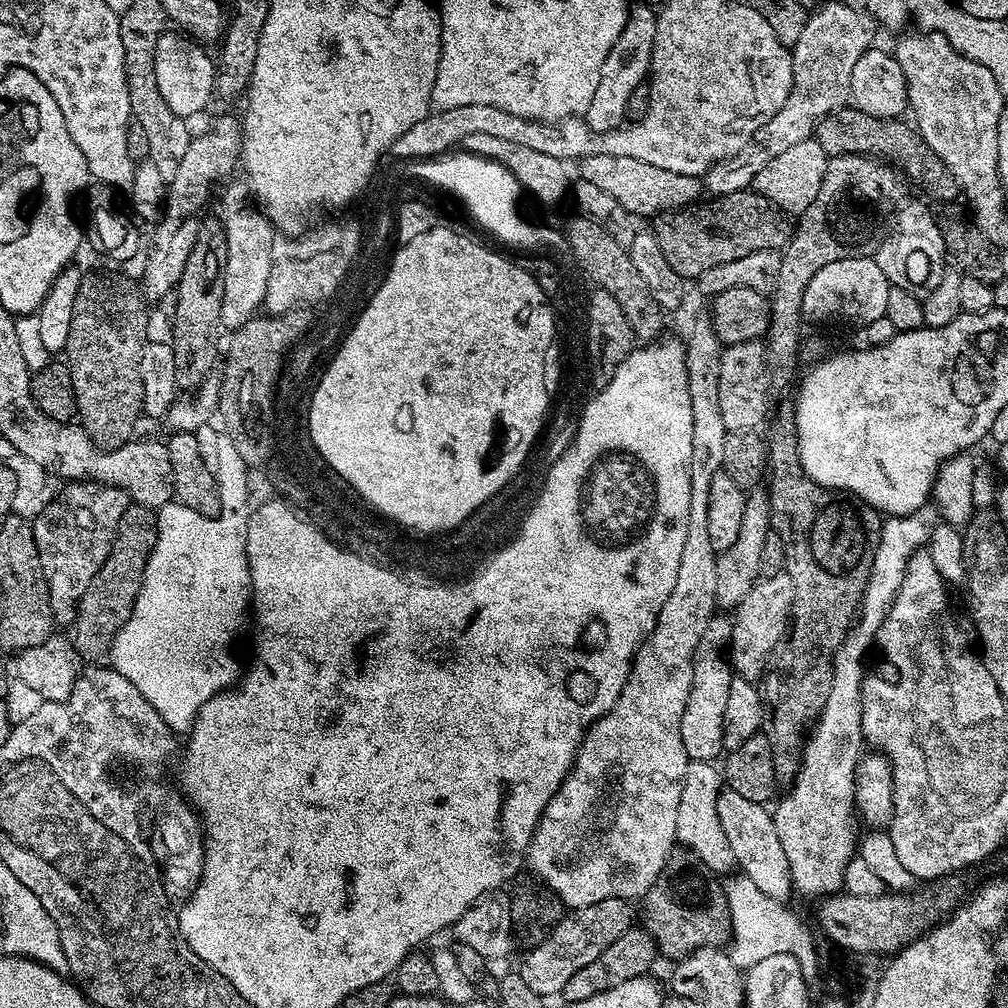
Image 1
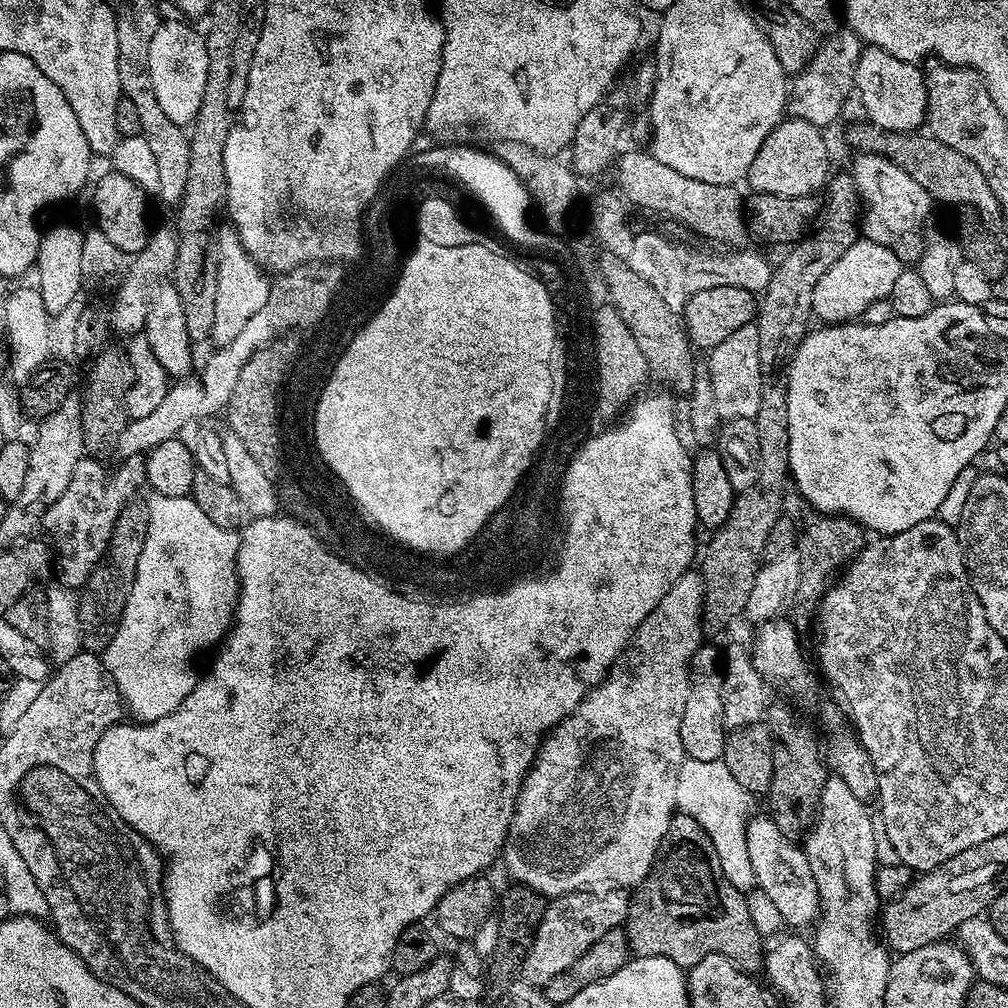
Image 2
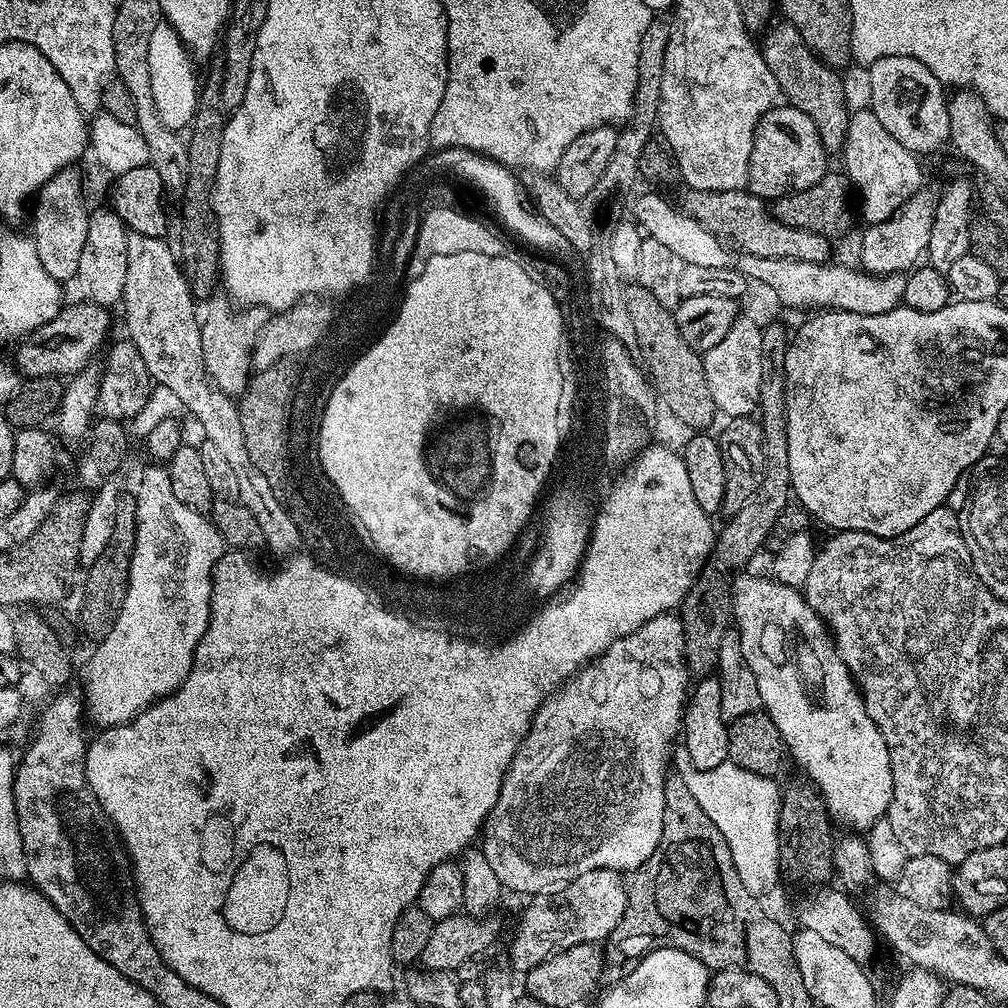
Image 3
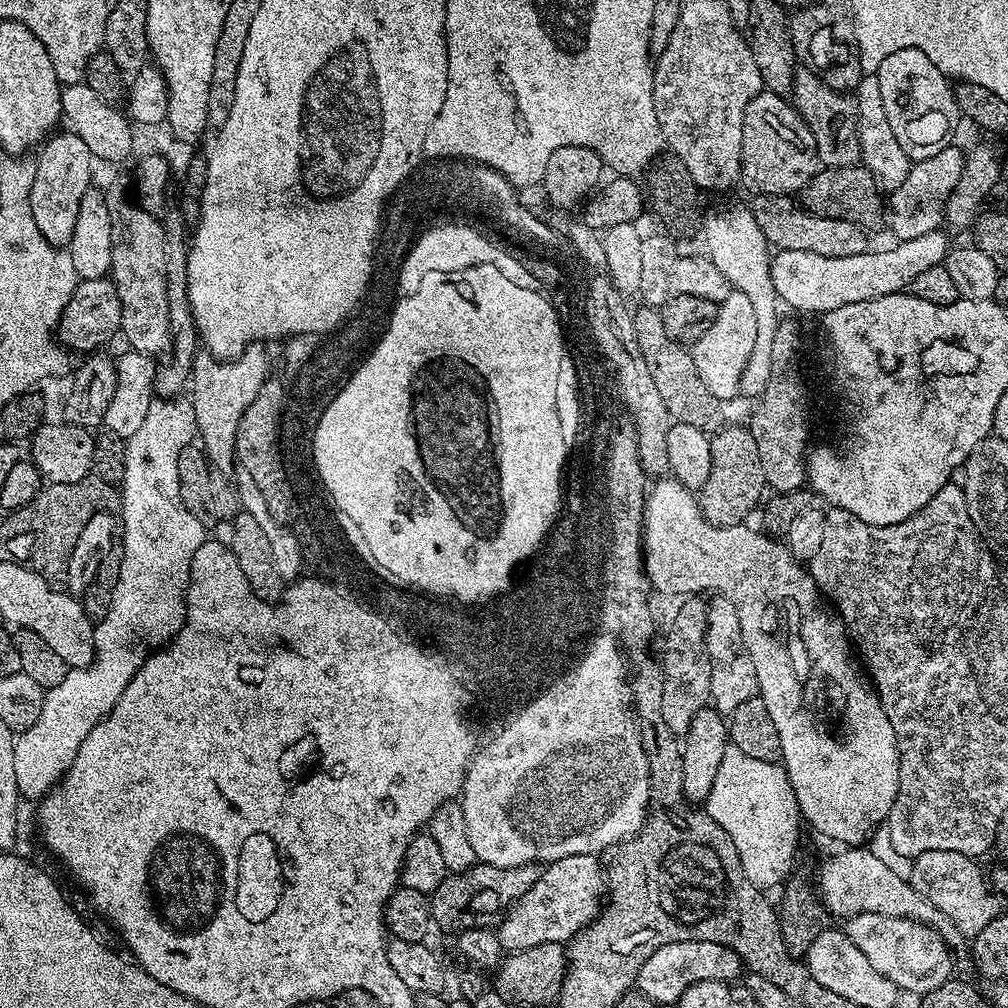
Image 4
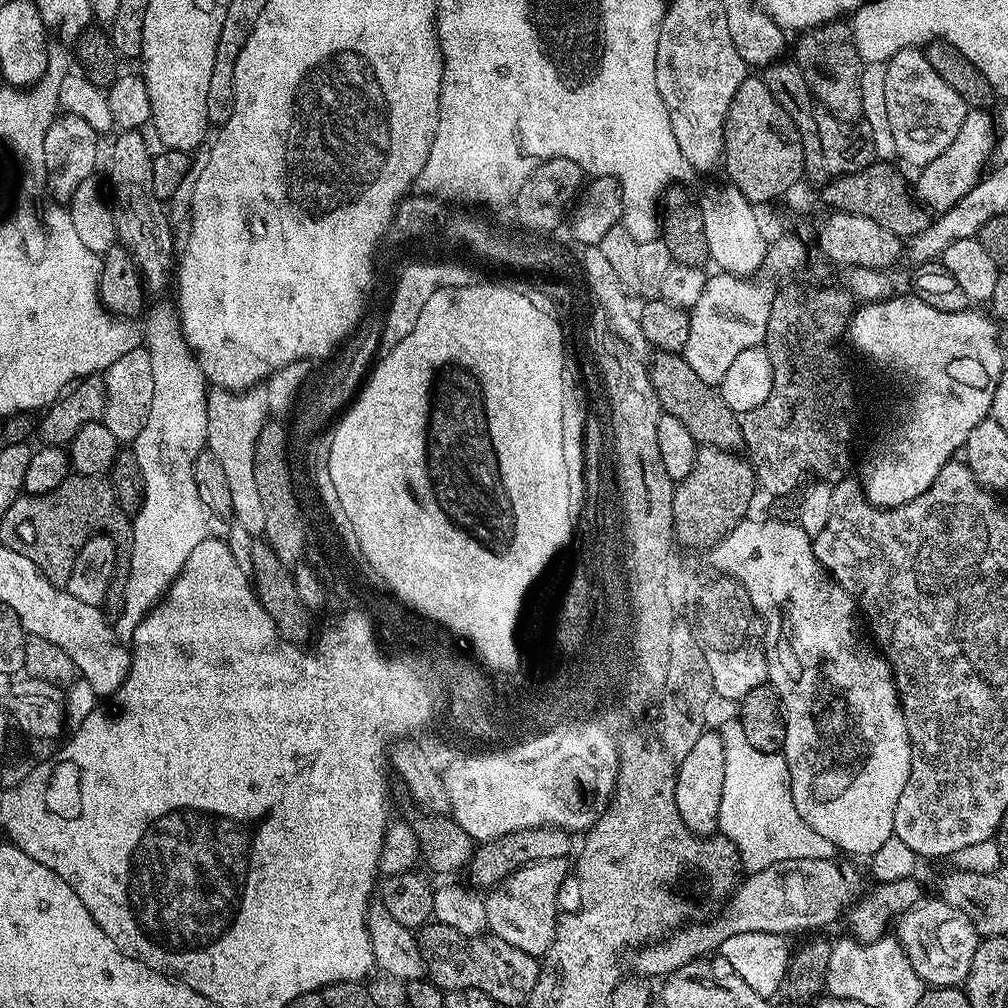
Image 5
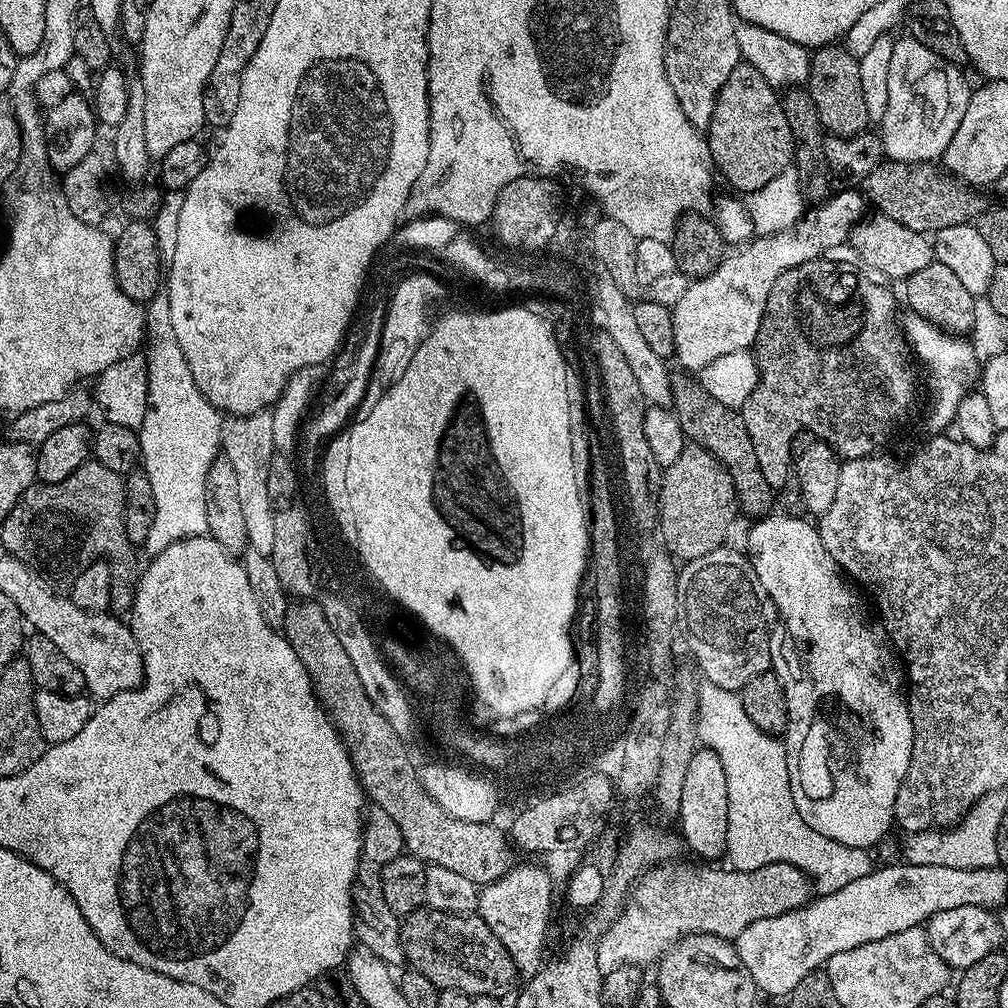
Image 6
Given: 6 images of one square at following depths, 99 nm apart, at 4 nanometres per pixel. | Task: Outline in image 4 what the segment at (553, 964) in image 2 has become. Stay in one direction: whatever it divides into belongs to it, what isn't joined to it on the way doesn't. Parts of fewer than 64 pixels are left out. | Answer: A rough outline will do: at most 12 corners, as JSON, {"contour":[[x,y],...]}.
{"contour":[[590,854],[556,860],[498,925],[521,952],[577,936],[602,911]]}

